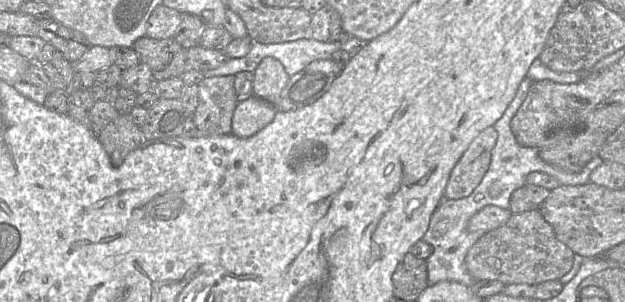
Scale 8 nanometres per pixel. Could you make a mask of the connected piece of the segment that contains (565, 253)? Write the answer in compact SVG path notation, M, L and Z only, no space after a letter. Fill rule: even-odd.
M539 209L513 214L503 225L486 232L468 250L465 266L475 279L498 280L505 285L537 285L559 280L572 267L574 252L555 235Z

